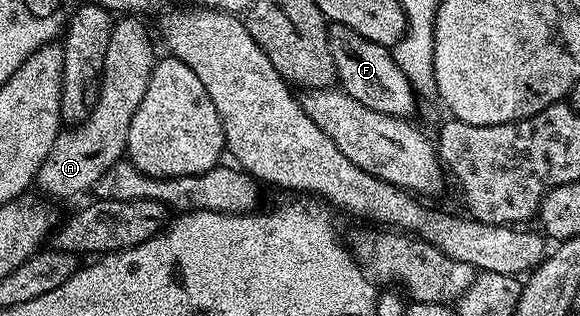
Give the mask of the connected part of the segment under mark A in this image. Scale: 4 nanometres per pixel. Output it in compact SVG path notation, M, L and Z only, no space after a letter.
M124 16L113 21L110 32L110 44L106 44L106 56L100 73L100 94L96 97L94 108L84 122L77 122L61 129L54 140L54 148L50 148L46 160L42 160L42 168L38 175L38 187L49 199L72 198L75 194L84 194L95 187L96 181L110 167L125 157L130 136L130 120L134 120L134 112L138 104L142 104L142 96L146 96L146 84L150 84L152 67L156 65L157 55L152 55L152 42L148 39L148 30L141 19L136 16Z

